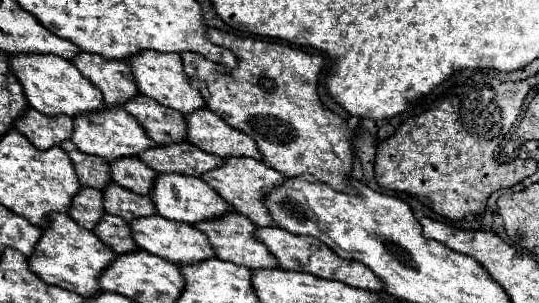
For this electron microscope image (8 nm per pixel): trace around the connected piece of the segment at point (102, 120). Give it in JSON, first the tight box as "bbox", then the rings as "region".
{"bbox":[71,105,155,161],"region":[[[105,105],[105,113],[79,113],[77,117],[73,117],[71,141],[83,153],[99,155],[107,161],[117,157],[131,157],[141,153],[141,149],[155,147],[155,141],[147,137],[147,133],[133,115],[129,115],[123,107],[109,107],[109,105]]]}

